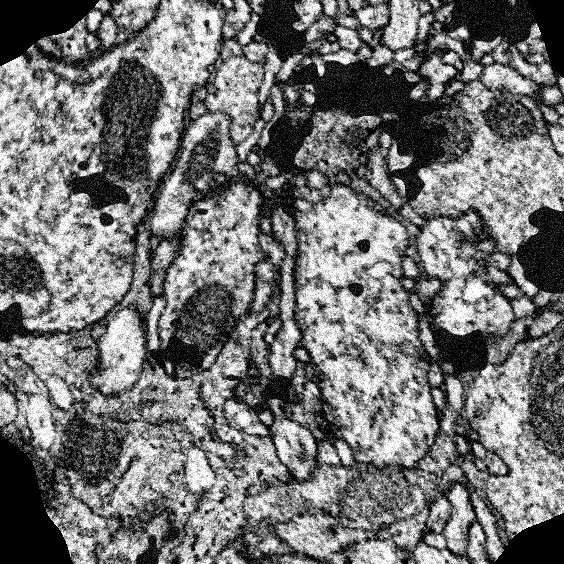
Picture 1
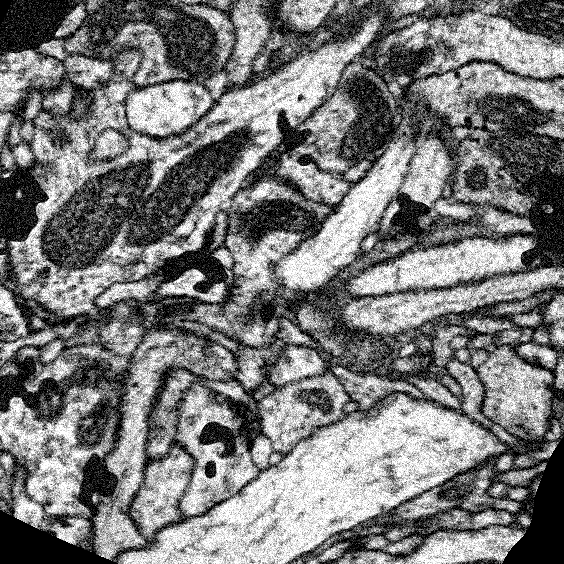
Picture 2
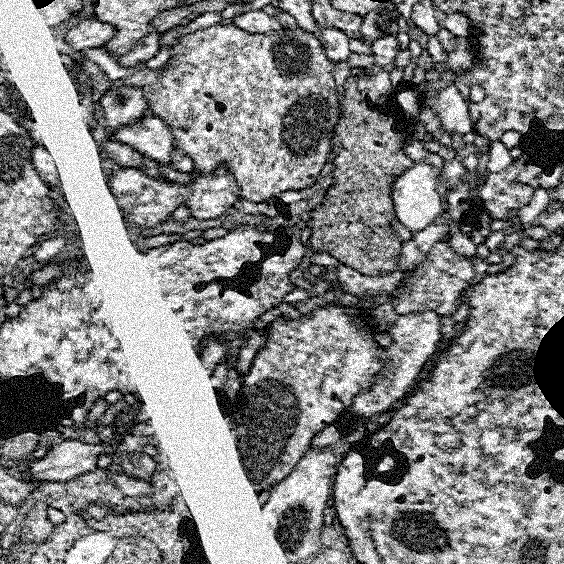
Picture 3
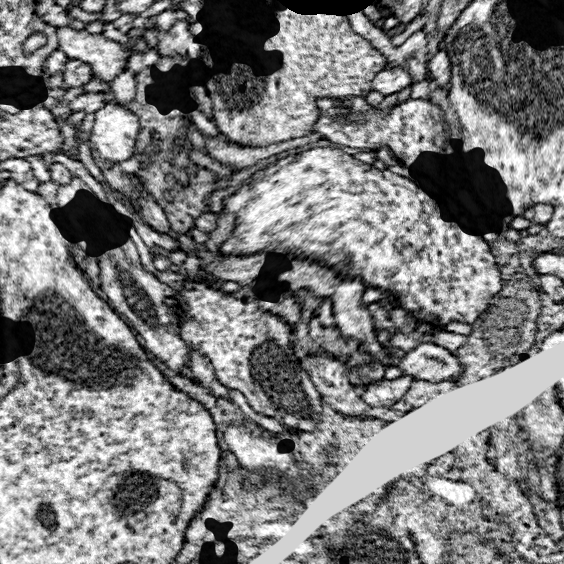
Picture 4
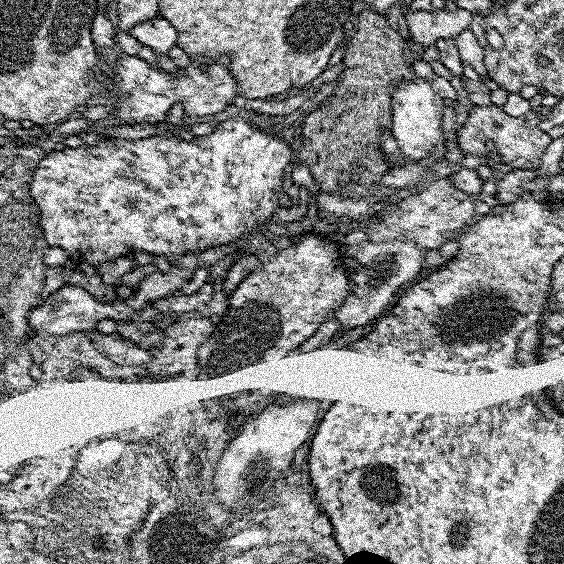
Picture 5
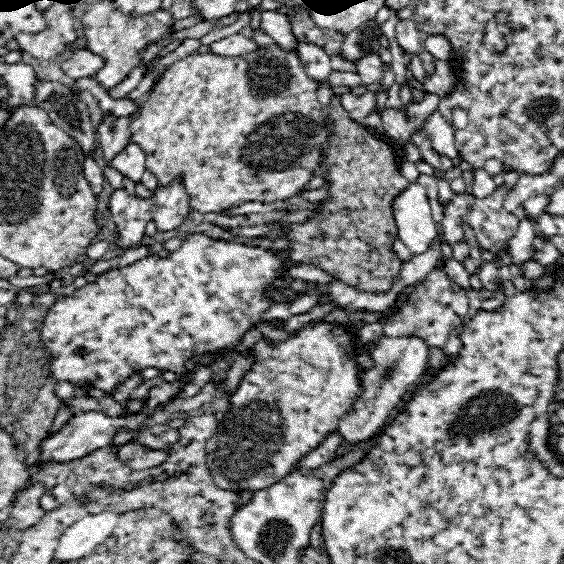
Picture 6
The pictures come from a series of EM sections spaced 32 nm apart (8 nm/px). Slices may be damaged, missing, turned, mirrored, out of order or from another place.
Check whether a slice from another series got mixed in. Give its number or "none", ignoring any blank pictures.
2

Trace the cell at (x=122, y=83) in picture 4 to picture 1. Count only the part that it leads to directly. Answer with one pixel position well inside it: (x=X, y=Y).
(x=381, y=56)

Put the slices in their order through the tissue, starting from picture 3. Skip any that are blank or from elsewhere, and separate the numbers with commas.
3, 6, 5, 1, 4

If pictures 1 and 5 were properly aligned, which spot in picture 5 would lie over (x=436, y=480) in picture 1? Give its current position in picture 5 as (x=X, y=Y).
(x=7, y=173)

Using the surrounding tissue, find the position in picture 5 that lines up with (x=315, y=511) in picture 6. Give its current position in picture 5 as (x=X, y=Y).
(x=306, y=432)

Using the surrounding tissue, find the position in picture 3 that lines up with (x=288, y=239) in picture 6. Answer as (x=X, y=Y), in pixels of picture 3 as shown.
(x=311, y=226)

